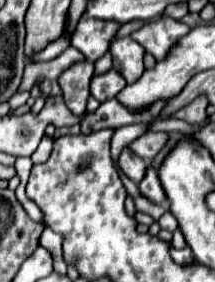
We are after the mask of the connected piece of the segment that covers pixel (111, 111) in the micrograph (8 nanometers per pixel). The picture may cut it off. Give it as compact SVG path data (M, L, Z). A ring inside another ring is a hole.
M112 98L102 102L96 112L86 114L86 118L82 120L82 132L90 134L102 128L120 128L128 124L138 124L138 122L150 122L160 114L164 106L166 102L156 100L152 108L148 108L146 112L126 112L126 108L122 108L122 104L118 104L118 100Z

